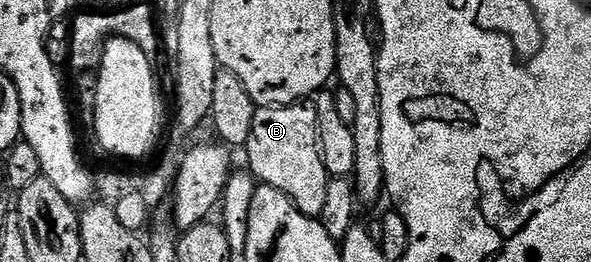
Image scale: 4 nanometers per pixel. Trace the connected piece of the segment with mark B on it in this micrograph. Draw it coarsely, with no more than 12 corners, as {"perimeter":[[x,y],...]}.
{"perimeter":[[261,106],[246,147],[257,183],[326,208],[316,107]]}

